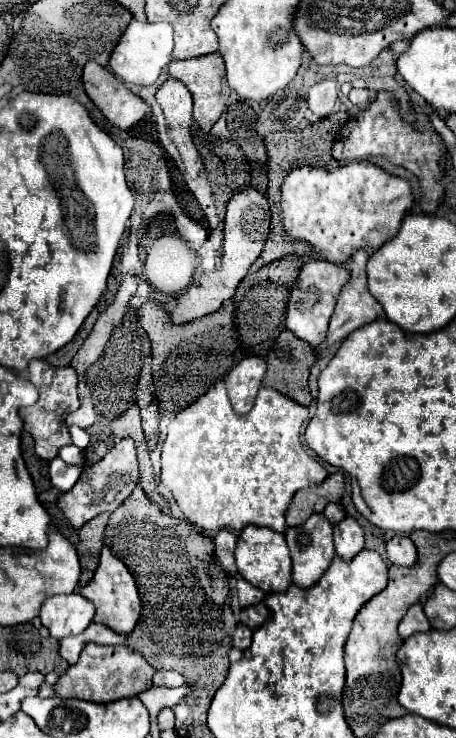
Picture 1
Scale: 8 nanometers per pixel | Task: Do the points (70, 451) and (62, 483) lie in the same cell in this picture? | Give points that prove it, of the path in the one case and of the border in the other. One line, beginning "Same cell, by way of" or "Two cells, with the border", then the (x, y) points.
Two cells, with the border (59, 457), (62, 458), (62, 460), (64, 460), (66, 464), (69, 464), (70, 466), (77, 466), (78, 468), (82, 469)

